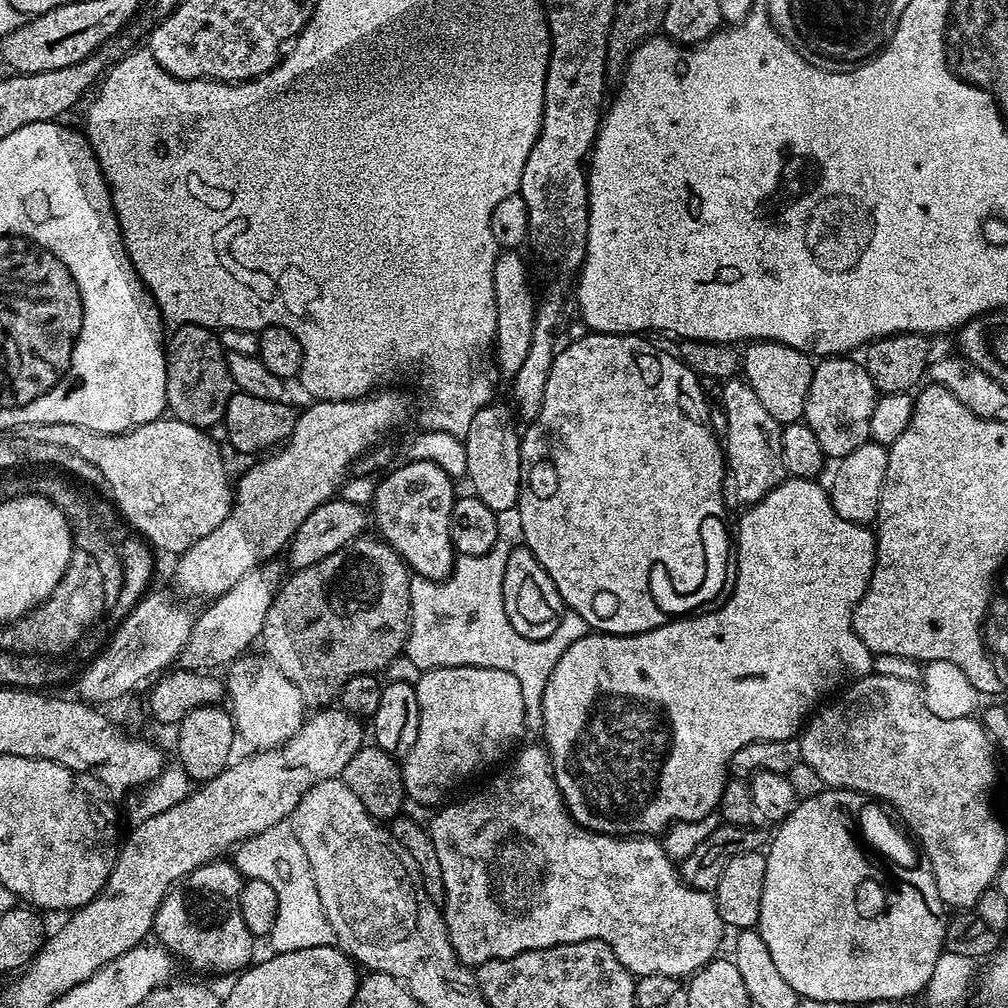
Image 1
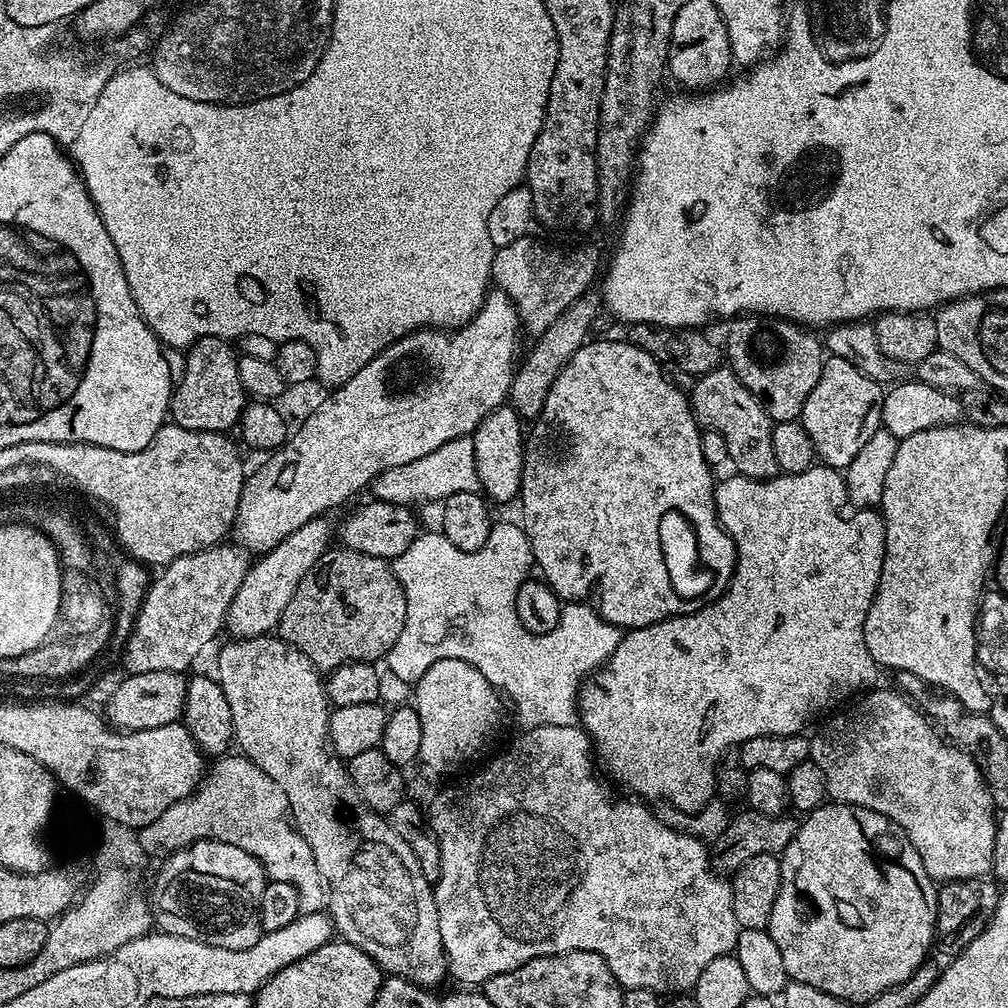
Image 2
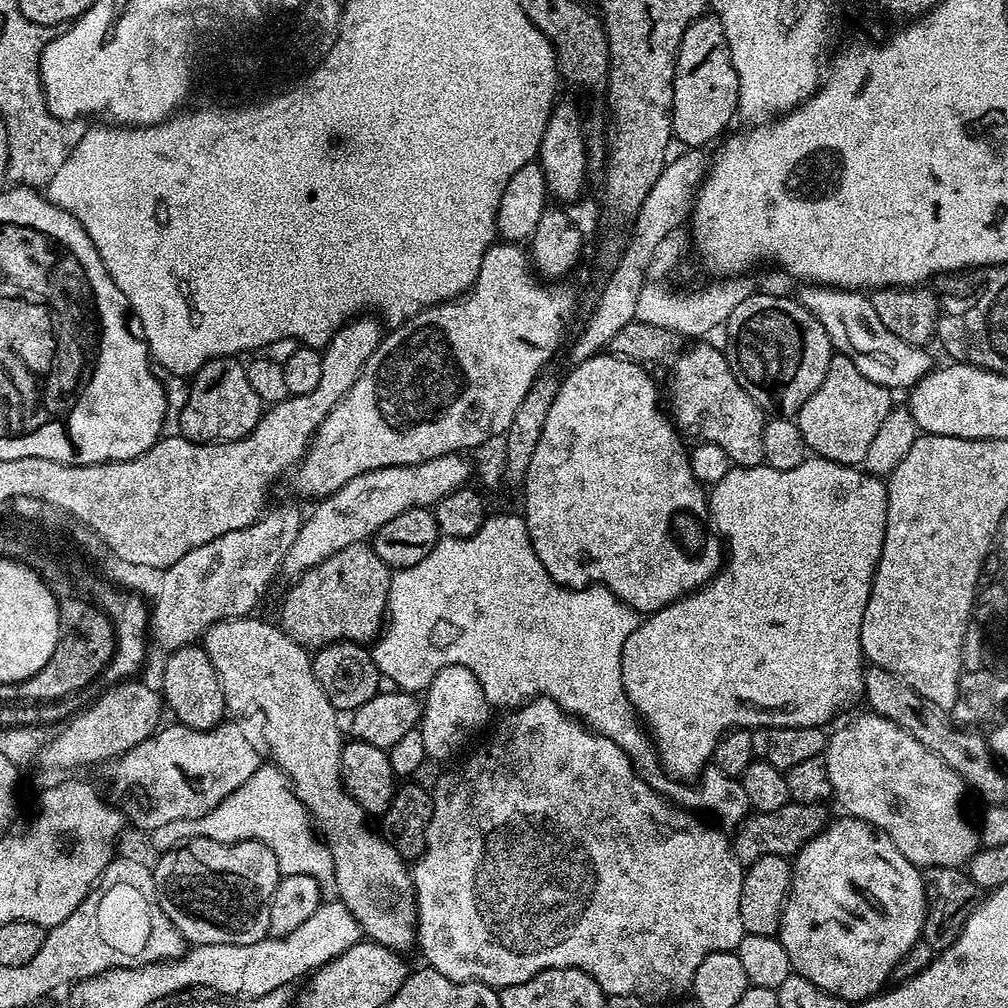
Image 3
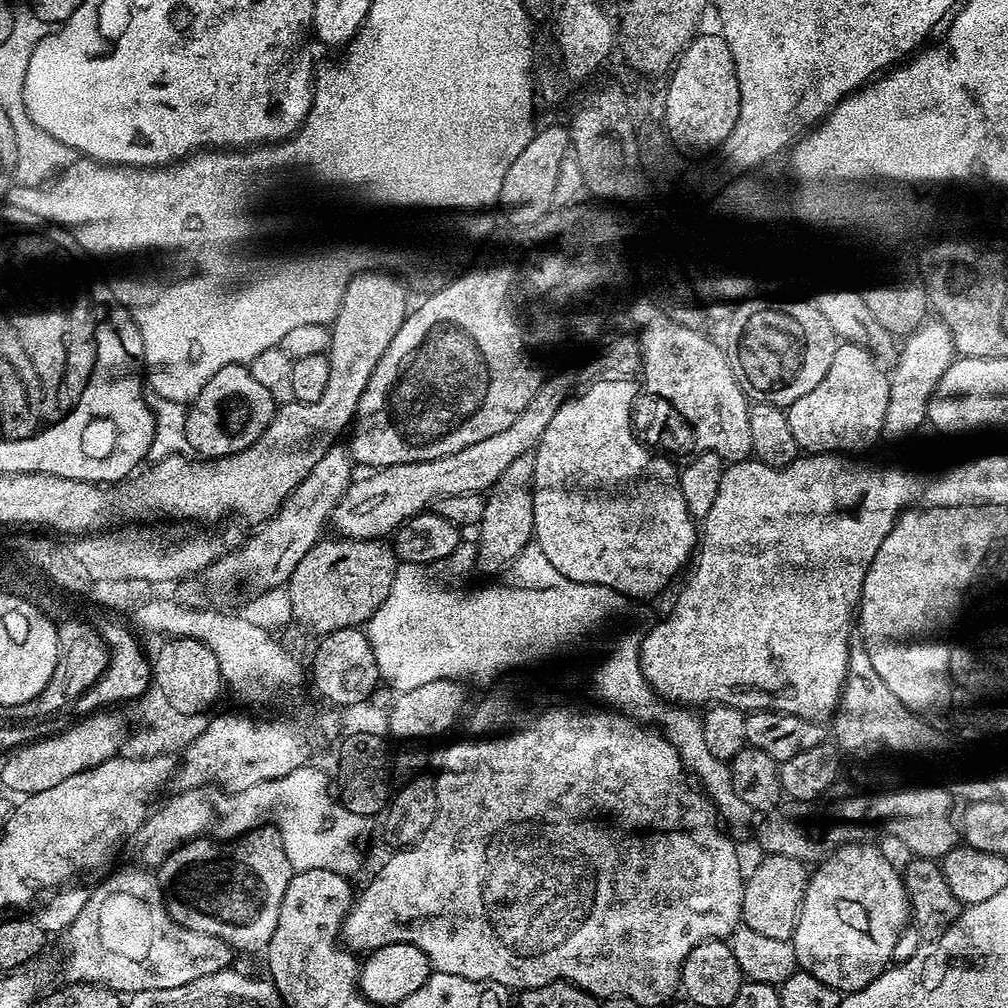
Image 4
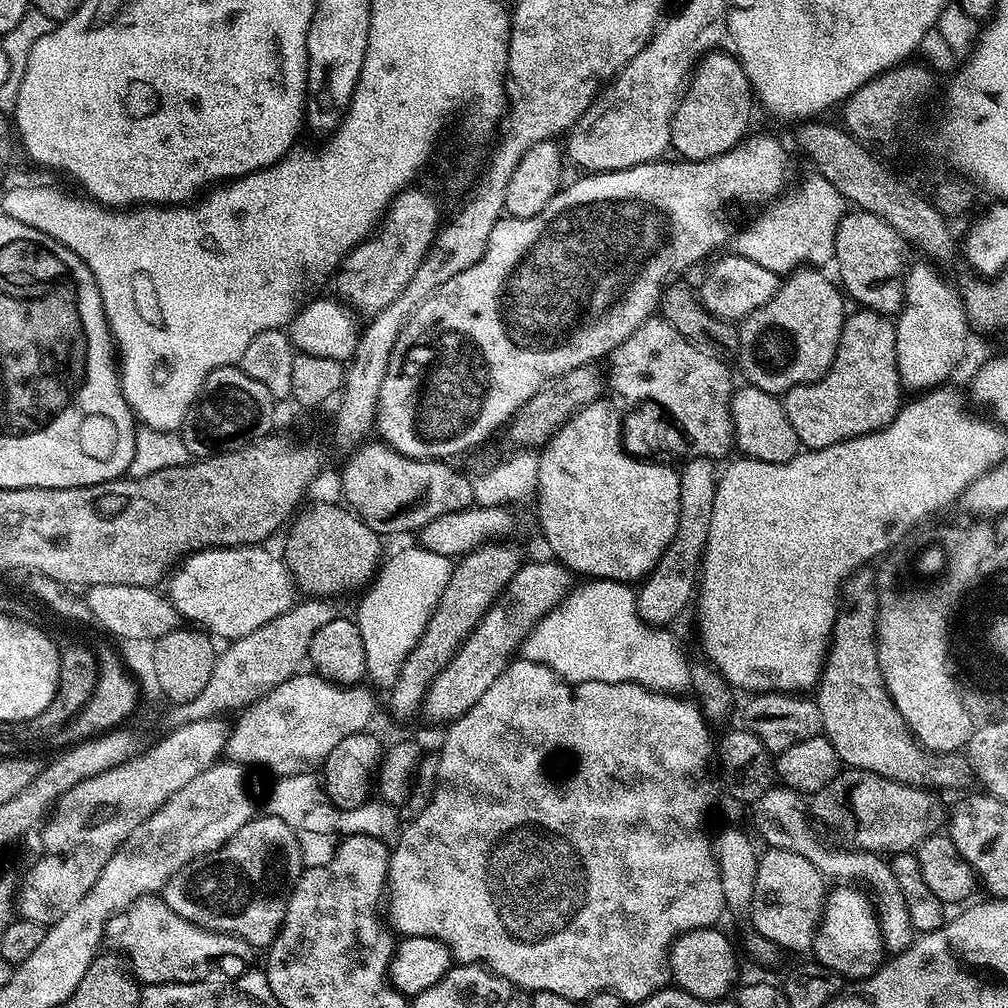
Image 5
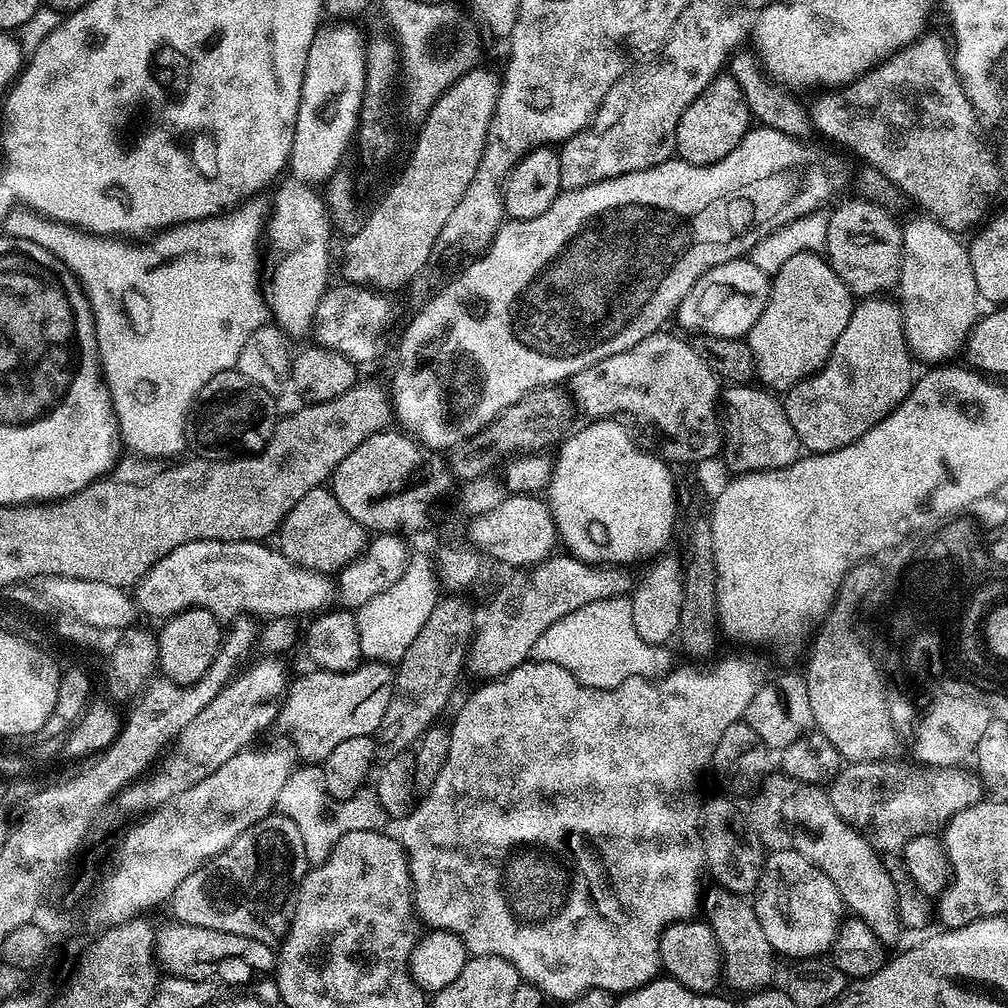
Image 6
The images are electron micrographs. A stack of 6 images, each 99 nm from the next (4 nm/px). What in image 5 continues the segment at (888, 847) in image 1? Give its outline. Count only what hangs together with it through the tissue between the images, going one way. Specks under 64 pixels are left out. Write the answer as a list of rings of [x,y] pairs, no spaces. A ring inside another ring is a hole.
[[[836,888],[833,892],[831,889],[824,901],[811,951],[816,952],[815,959],[821,966],[849,981],[873,976],[886,956],[873,901],[869,897],[867,900],[856,888]]]

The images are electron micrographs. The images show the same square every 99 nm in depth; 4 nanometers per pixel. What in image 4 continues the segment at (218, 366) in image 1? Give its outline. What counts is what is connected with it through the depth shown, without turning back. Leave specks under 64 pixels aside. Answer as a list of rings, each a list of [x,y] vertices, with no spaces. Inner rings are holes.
[[[245,365],[222,366],[222,370],[218,370],[218,374],[211,376],[206,386],[202,386],[202,390],[187,405],[188,417],[184,420],[184,440],[196,451],[193,453],[200,458],[238,454],[238,450],[246,450],[246,446],[253,444],[263,434],[266,426],[276,415],[277,407],[274,398],[270,398],[266,389],[255,381]]]

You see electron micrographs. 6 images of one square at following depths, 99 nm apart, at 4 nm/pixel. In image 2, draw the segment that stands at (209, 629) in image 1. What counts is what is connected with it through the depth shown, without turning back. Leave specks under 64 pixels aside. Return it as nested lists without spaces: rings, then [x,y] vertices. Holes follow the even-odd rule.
[[[317,518],[306,522],[306,526],[298,526],[294,534],[282,538],[278,546],[263,553],[257,559],[260,561],[249,567],[246,578],[242,578],[242,586],[238,586],[238,592],[234,594],[234,602],[230,602],[228,607],[226,632],[229,632],[229,637],[267,636],[279,625],[286,602],[290,602],[290,598],[294,598],[294,590],[298,590],[298,582],[302,582],[308,571],[329,551],[328,539],[331,536],[333,539],[334,528],[326,521]]]

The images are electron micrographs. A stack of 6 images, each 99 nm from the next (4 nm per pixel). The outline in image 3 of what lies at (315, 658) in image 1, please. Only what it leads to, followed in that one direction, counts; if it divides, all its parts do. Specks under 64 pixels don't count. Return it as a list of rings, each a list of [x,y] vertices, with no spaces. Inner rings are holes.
[[[371,543],[351,544],[318,566],[304,572],[284,596],[279,627],[304,648],[315,650],[340,640],[367,645],[381,635],[386,624],[392,572],[378,558]]]

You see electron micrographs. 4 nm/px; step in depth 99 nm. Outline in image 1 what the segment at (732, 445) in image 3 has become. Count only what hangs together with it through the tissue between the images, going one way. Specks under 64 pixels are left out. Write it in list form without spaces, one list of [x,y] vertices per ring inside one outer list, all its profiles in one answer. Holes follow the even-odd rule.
[[[743,378],[723,381],[718,396],[720,396],[719,407],[724,408],[729,426],[726,437],[726,468],[730,473],[731,487],[732,484],[736,487],[736,496],[741,500],[741,505],[756,504],[786,478],[782,462],[782,426],[777,420],[770,418],[770,413],[762,407],[762,401],[758,399],[758,394],[754,394],[752,387]]]

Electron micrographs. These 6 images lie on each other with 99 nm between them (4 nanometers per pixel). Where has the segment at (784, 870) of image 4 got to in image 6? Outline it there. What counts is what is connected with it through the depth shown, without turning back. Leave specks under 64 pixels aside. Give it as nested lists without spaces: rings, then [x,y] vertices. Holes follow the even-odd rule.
[[[797,852],[767,853],[751,905],[773,953],[796,956],[797,961],[823,957],[836,940],[836,931],[846,912],[834,882]]]

